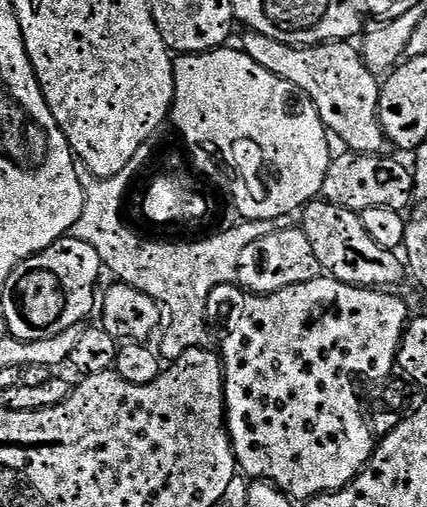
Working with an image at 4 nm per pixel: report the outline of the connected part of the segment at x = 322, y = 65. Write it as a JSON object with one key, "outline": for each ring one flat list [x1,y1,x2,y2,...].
{"outline":[[246,30,243,33,242,44,240,43,241,51,246,52,248,58,252,58,252,62,269,65,277,76,292,81,314,103,327,129,335,137,338,135,346,143,345,147,349,151,371,154,378,154,383,151,384,133,378,121,380,80,375,73,370,71,361,51,357,47,353,48,355,46,353,43,331,42,313,46,283,46,280,42,276,42,276,38,268,38,259,32]]}

